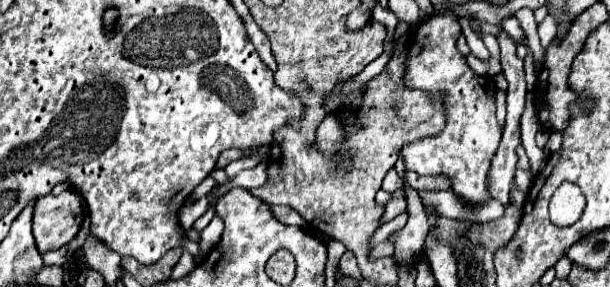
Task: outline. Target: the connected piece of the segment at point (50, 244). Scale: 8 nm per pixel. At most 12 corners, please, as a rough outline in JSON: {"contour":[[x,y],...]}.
{"contour":[[79,192],[35,200],[41,254],[71,242],[83,224]]}

